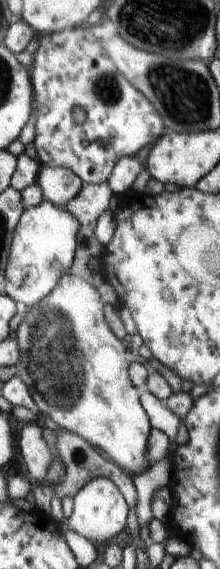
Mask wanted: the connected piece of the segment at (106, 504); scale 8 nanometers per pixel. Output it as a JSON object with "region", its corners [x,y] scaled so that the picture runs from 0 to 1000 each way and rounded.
{"region":[[[455,838],[386,851],[350,865],[332,875],[327,905],[300,912],[295,921],[341,937],[409,947],[409,953],[423,953],[441,963],[445,953],[491,953],[573,935],[573,910],[582,910],[582,889],[545,861],[500,842]]]}

